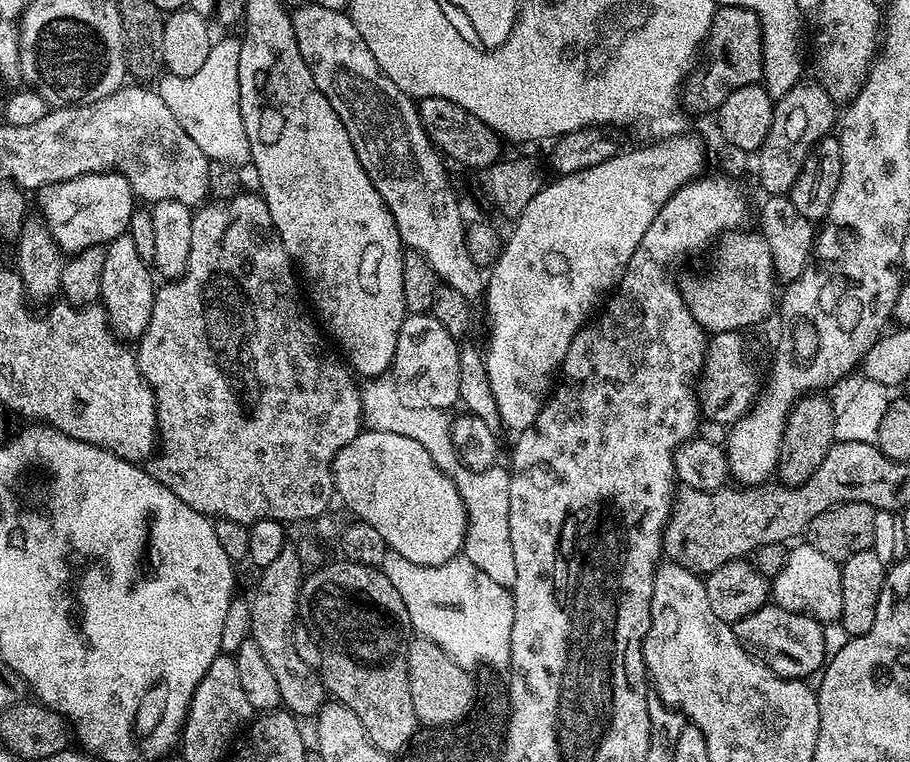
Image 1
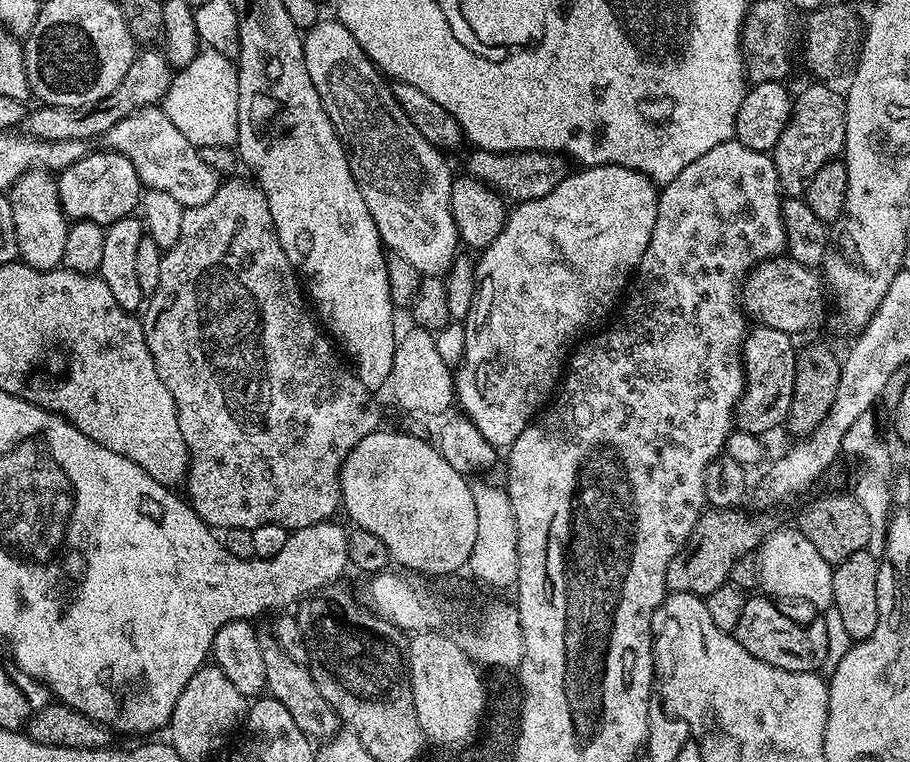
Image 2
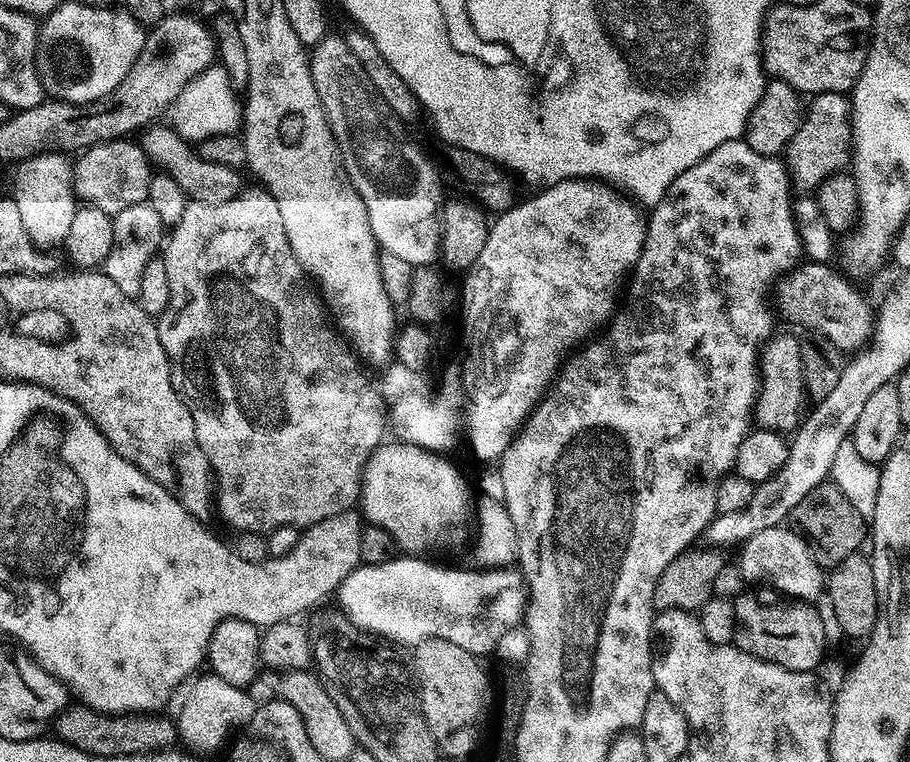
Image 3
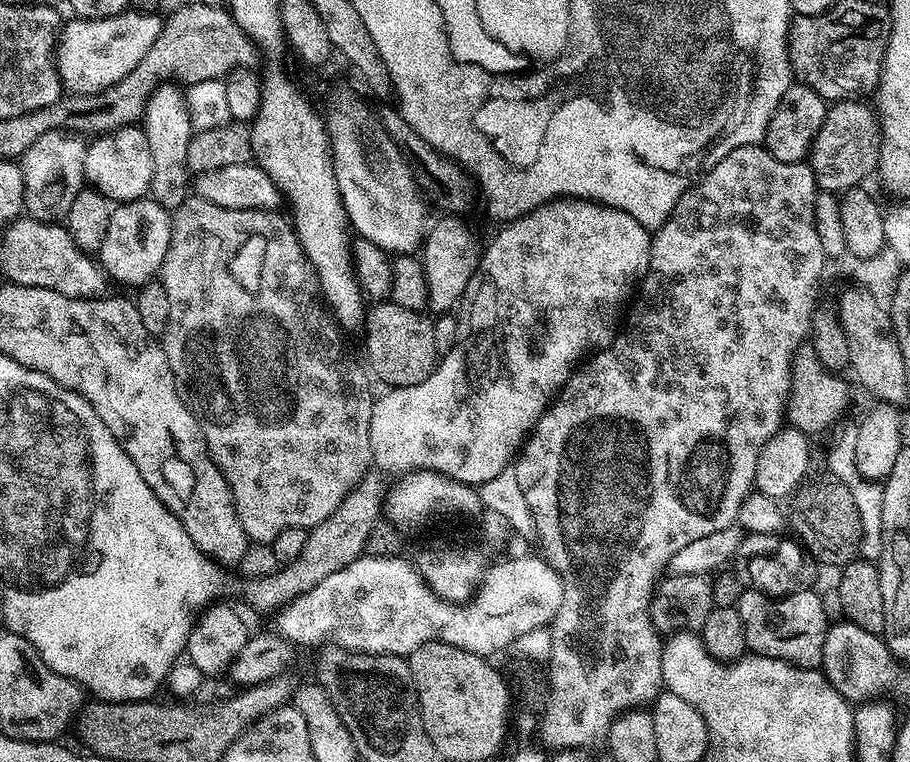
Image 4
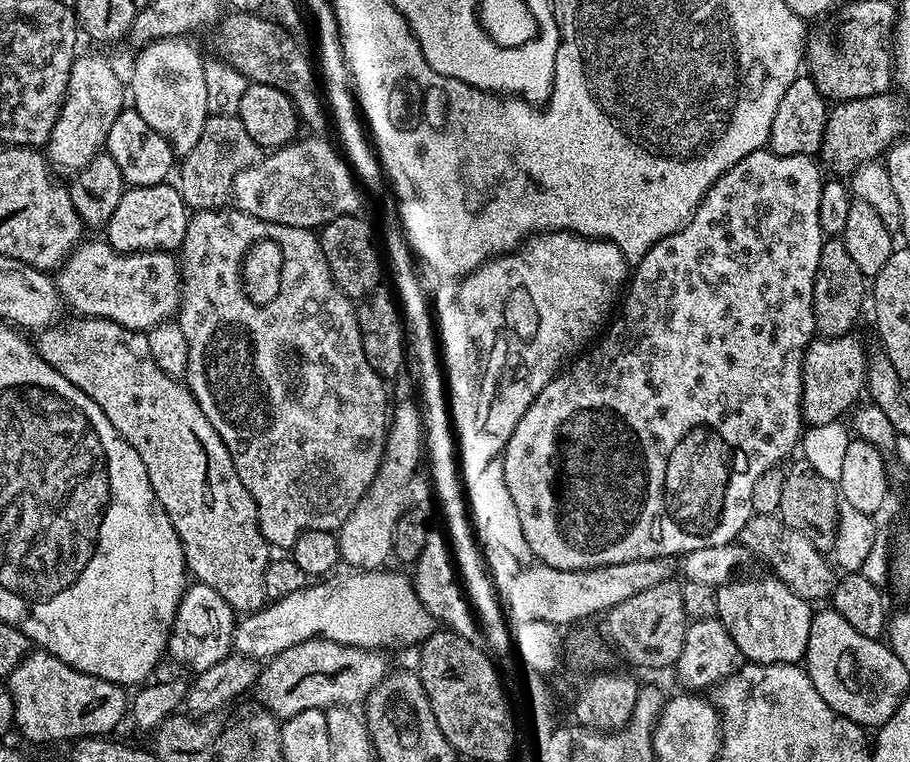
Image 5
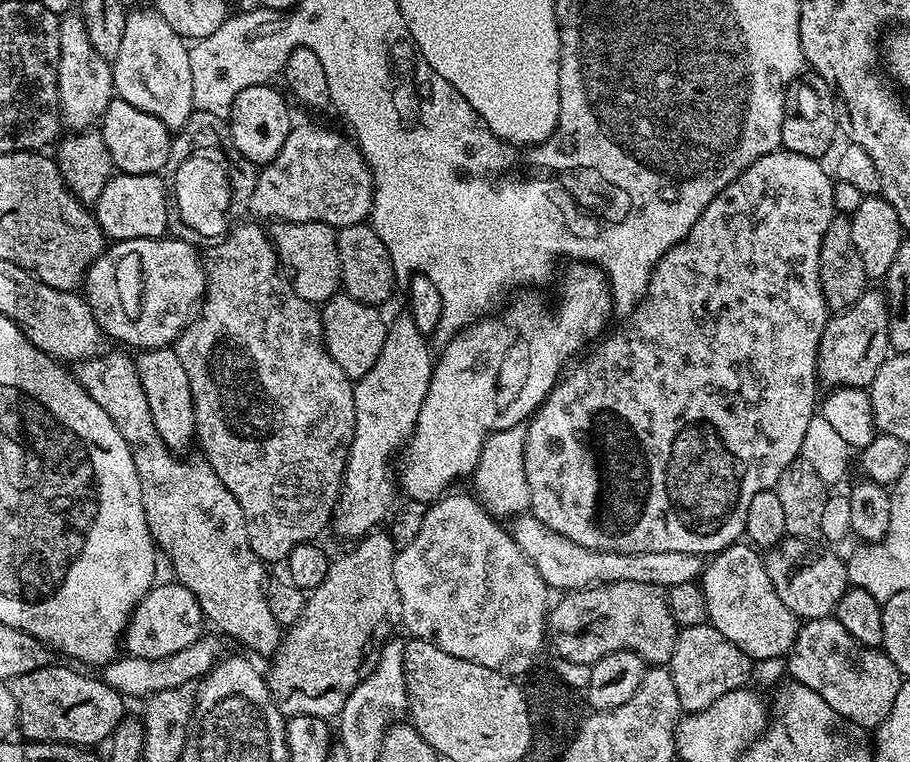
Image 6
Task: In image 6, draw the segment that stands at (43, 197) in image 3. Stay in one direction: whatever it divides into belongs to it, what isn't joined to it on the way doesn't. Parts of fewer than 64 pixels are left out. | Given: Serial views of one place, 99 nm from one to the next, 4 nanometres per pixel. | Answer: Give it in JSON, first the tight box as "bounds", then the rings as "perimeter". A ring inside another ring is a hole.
{"bounds":[58,14,116,130],"perimeter":[[[79,14],[65,15],[60,21],[58,94],[60,119],[63,127],[68,130],[91,129],[103,117],[116,96],[112,65],[100,57],[98,50],[94,50],[90,43],[90,34],[86,34],[84,19]]]}

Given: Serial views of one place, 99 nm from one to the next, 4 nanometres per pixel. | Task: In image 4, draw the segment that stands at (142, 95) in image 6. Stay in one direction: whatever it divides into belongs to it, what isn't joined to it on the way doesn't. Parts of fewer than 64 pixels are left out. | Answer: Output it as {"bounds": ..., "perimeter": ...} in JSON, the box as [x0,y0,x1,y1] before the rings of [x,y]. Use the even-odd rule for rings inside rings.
{"bounds":[142,82,194,210],"perimeter":[[[161,82],[153,88],[144,103],[142,127],[146,142],[150,142],[150,155],[153,156],[154,175],[151,178],[149,197],[163,208],[174,210],[188,197],[190,173],[186,162],[186,150],[194,135],[191,124],[188,98],[185,89],[176,82]]]}

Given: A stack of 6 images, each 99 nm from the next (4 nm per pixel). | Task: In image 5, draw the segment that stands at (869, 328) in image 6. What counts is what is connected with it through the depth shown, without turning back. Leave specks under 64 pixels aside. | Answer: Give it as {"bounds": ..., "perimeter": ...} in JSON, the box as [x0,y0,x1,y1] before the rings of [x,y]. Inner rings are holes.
{"bounds":[802,334,870,428],"perimeter":[[[856,334],[846,336],[830,336],[813,339],[804,352],[804,365],[802,366],[802,414],[805,425],[817,428],[827,423],[834,423],[841,419],[844,411],[855,409],[859,396],[863,397],[868,382],[868,362],[870,352],[864,349],[862,341]]]}

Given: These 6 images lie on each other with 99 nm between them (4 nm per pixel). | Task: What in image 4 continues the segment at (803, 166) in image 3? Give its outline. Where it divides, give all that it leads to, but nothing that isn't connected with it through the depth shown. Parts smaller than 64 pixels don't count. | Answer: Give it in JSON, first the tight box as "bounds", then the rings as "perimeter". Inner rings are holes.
{"bounds":[810,99,880,194],"perimeter":[[[859,99],[837,100],[829,107],[810,153],[812,173],[819,191],[843,194],[848,188],[861,187],[864,179],[877,171],[880,163],[880,121],[877,113],[869,108]]]}

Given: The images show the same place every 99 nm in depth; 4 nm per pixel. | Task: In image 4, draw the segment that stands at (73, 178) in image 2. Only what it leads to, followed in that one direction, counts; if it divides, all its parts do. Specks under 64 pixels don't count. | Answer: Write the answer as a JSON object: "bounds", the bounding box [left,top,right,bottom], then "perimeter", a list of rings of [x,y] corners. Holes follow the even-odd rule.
{"bounds":[84,127,154,202],"perimeter":[[[143,127],[116,128],[95,137],[86,150],[84,174],[87,181],[113,202],[138,200],[149,195],[151,178],[154,175],[150,142],[146,142]]]}

